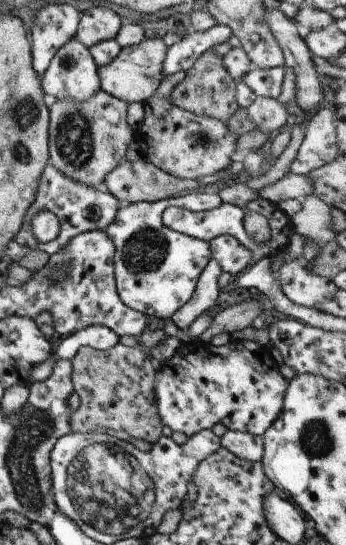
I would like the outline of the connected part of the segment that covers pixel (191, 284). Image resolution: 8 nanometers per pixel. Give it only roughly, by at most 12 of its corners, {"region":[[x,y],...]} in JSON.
{"region":[[218,194],[131,203],[104,232],[126,306],[171,318],[192,298],[210,244],[167,228],[170,206]]}

